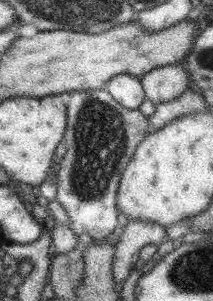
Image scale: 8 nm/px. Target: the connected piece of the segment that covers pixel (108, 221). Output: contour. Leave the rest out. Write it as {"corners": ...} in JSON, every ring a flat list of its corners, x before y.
{"corners":[[105,89,81,90,69,93,67,101,67,123,63,141,66,145,63,157,60,157,59,170,56,172,57,195,55,200,61,205,67,215,68,229,80,236,87,234,93,241,102,240,111,232,116,232,117,208,115,199,119,188,120,173,127,162,132,158,135,147,146,136,148,117,145,117,138,109,128,110,119,105,111,94]]}

